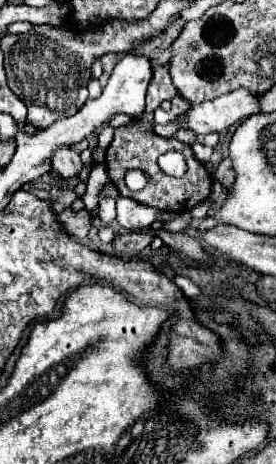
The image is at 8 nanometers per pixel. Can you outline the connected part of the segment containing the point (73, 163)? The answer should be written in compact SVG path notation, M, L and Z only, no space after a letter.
M60 147L52 155L52 169L56 169L66 179L76 179L76 171L80 171L80 167L82 167L80 153L76 153L70 147Z

